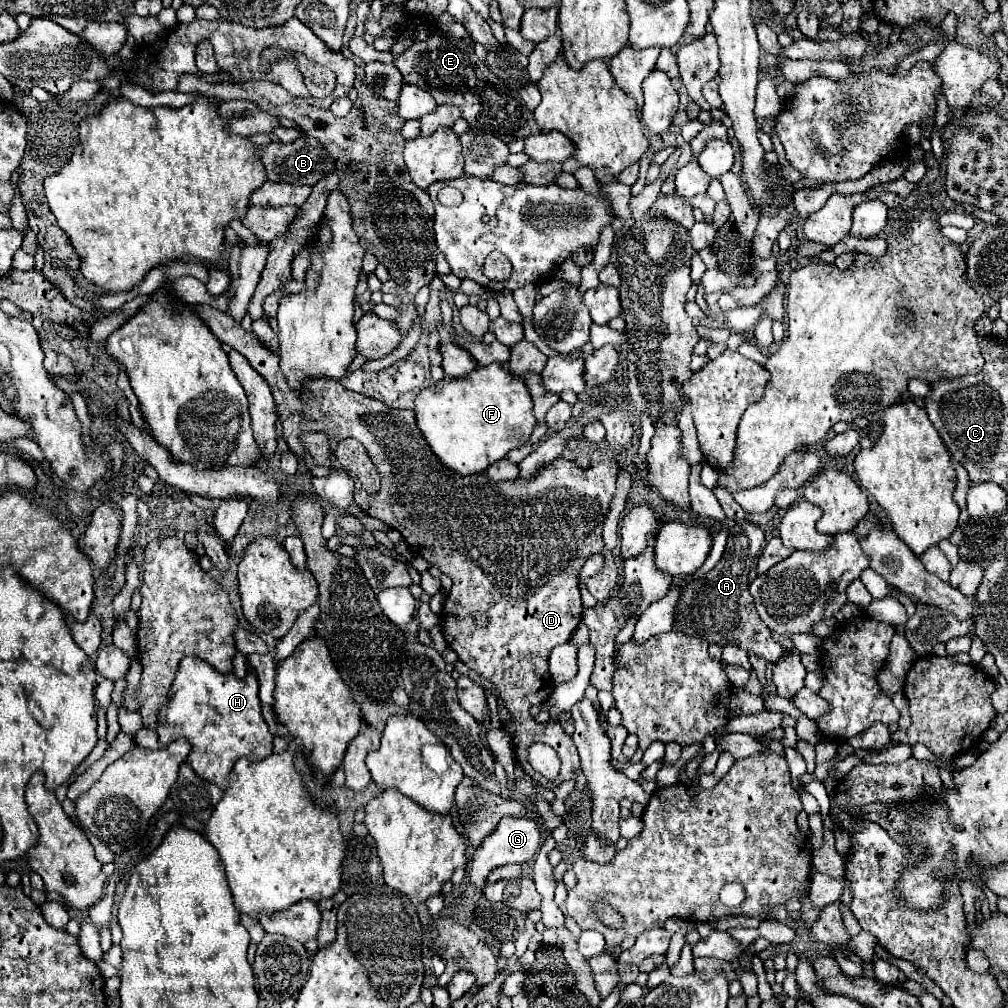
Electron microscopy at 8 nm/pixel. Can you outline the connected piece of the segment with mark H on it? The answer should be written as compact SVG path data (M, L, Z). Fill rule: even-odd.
M186 657L180 663L178 675L172 683L172 697L160 709L158 737L166 747L170 741L188 739L192 751L188 763L206 781L214 781L220 789L226 787L226 777L240 757L260 761L272 755L272 733L262 719L262 703L258 697L258 679L248 671L246 679L238 679L234 673L222 675L210 663Z

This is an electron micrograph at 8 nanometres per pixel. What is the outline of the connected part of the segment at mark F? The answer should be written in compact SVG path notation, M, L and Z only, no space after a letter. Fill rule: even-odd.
M500 363L478 367L460 379L444 379L422 389L414 399L416 425L426 437L432 453L452 473L474 475L506 457L508 451L522 447L534 425L532 399L524 381L510 377Z

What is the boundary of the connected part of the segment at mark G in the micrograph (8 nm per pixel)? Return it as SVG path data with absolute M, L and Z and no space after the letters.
M504 817L494 833L482 841L482 845L472 853L468 863L468 885L482 891L486 887L488 875L492 869L508 865L508 863L526 863L536 857L540 847L540 827L532 819L514 819Z

